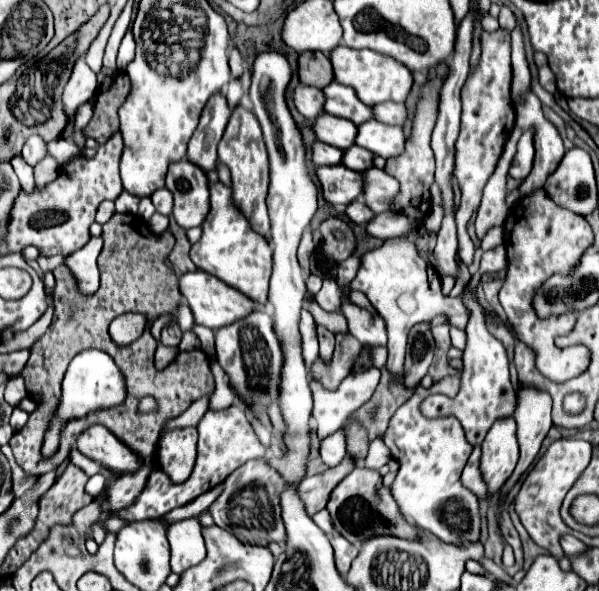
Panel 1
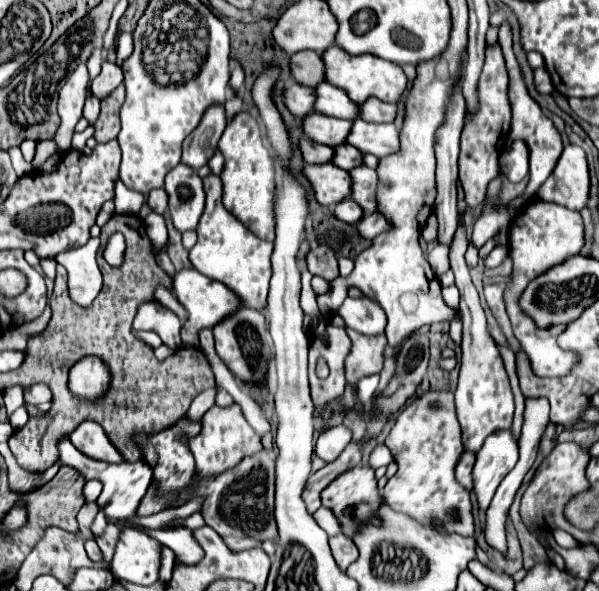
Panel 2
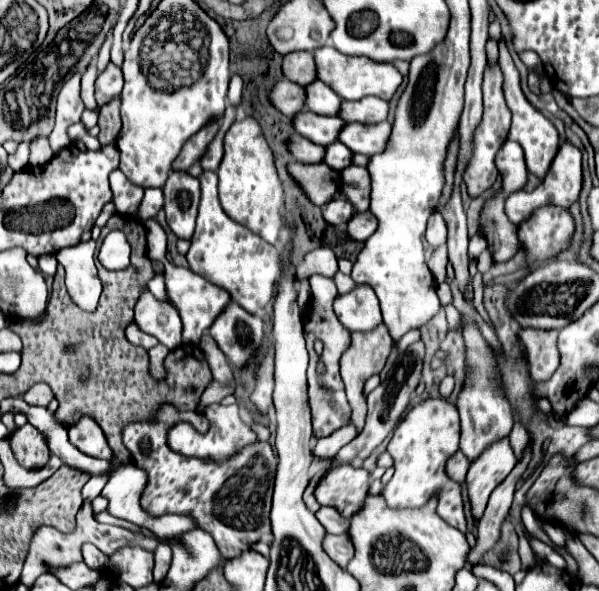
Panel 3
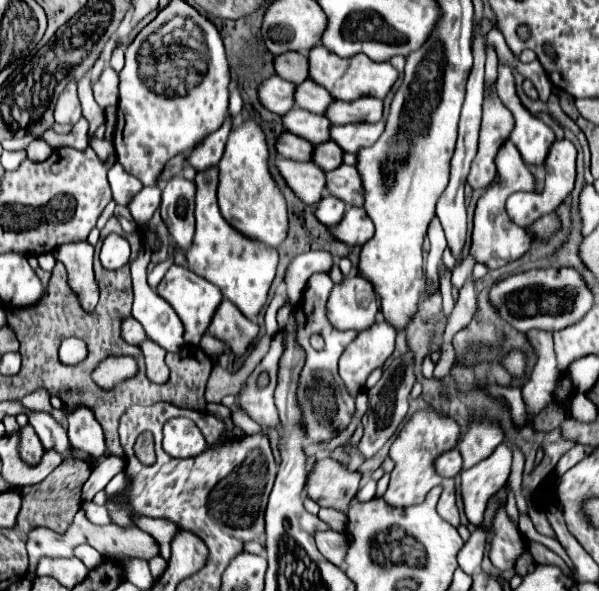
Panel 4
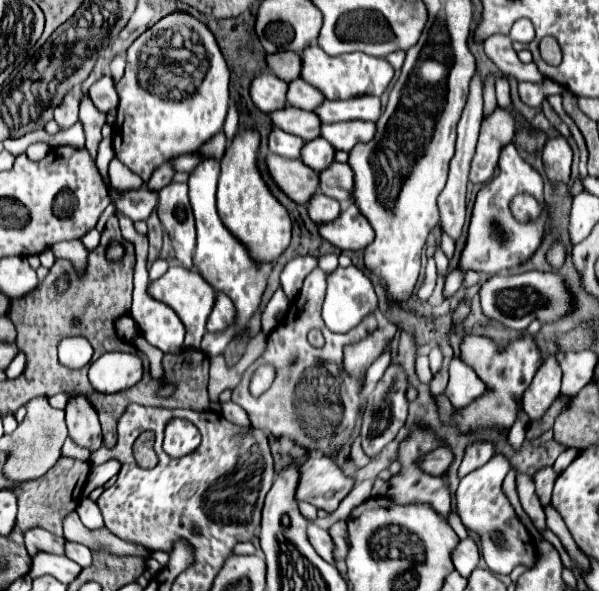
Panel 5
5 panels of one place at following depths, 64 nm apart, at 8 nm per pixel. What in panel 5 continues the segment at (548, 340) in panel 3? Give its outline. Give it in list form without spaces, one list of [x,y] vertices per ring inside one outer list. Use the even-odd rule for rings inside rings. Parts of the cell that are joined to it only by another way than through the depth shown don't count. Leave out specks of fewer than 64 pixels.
[[[550,354],[542,362],[542,366],[538,368],[532,384],[526,388],[526,392],[522,396],[522,406],[524,406],[524,412],[530,416],[530,420],[542,418],[544,412],[550,408],[550,404],[558,398],[560,380],[562,380],[560,364]]]

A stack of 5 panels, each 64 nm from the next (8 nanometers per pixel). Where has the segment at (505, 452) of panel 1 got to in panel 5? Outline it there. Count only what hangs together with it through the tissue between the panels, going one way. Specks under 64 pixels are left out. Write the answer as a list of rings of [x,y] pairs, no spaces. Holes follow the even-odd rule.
[[[494,454],[482,468],[476,468],[468,476],[464,476],[456,490],[456,512],[462,524],[480,536],[482,558],[496,574],[510,574],[516,564],[526,564],[528,568],[532,568],[536,562],[534,540],[520,524],[506,494],[502,492],[502,482],[510,468],[510,460],[504,454]]]

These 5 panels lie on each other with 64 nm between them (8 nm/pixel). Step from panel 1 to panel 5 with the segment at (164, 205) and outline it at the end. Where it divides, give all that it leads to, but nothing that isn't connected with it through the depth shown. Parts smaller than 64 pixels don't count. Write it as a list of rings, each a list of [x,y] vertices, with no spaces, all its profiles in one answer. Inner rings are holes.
[[[110,188],[110,196],[114,198],[114,204],[116,204],[116,210],[124,212],[128,218],[132,218],[134,222],[138,220],[146,220],[150,216],[150,212],[156,208],[158,204],[158,194],[150,188],[140,188],[138,192],[136,190],[130,190],[130,192],[114,192]]]

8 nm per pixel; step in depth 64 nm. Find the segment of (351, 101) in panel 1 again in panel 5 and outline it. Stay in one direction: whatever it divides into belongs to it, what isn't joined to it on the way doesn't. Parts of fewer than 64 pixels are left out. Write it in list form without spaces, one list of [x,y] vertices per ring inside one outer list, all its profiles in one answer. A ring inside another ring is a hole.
[[[294,80],[288,84],[288,104],[294,108],[314,112],[324,100],[324,94],[304,80]]]

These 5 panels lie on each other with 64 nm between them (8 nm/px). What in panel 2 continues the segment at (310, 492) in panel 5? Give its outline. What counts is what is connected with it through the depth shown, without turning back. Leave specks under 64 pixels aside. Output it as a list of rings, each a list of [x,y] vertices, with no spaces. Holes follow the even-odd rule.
[[[356,466],[348,472],[344,472],[342,476],[338,476],[326,490],[324,490],[324,496],[322,496],[322,506],[330,508],[334,512],[334,516],[338,518],[344,534],[348,538],[352,538],[354,534],[358,534],[362,528],[366,528],[368,524],[374,524],[374,526],[380,526],[382,520],[378,518],[378,510],[384,506],[384,498],[380,496],[378,492],[378,480],[374,476],[374,470],[368,468],[368,466]]]

